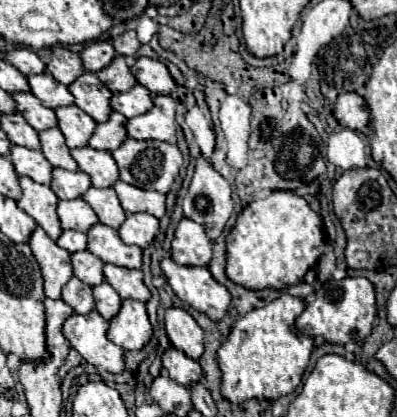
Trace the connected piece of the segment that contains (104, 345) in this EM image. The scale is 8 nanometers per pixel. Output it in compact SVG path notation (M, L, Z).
M97 311L87 315L73 313L63 323L63 335L71 347L91 365L109 373L123 371L123 349L107 339L109 321L105 321Z

